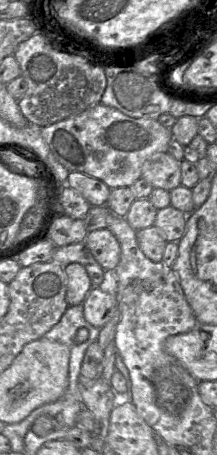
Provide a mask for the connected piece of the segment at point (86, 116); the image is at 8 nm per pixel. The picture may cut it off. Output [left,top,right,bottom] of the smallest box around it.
[41,103,172,189]

